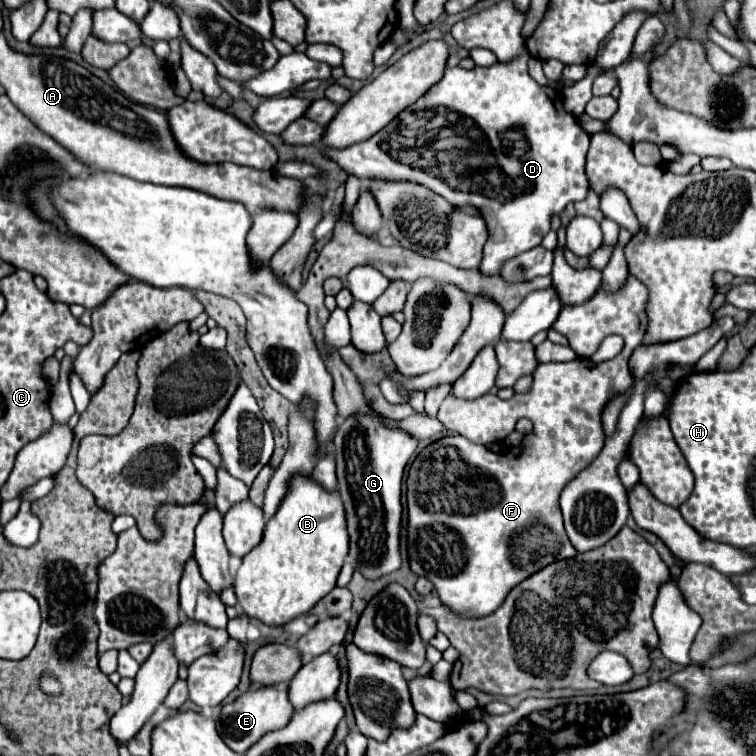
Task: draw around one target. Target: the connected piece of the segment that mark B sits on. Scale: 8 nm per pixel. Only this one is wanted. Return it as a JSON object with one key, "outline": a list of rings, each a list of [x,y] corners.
{"outline":[[[297,474],[289,480],[289,490],[281,500],[275,516],[267,522],[263,540],[241,558],[241,566],[235,576],[237,606],[245,610],[249,618],[257,618],[269,626],[281,626],[305,612],[309,612],[325,594],[335,588],[339,570],[349,552],[349,532],[345,506],[337,490],[323,488],[311,474]]]}

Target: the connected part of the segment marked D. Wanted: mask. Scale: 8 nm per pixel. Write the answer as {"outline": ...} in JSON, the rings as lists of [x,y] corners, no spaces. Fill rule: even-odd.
{"outline":[[[523,46],[523,52],[519,56],[515,56],[511,62],[495,62],[493,66],[487,66],[487,68],[481,68],[481,66],[475,66],[473,70],[465,70],[465,68],[445,68],[445,74],[443,78],[433,84],[417,102],[413,102],[411,106],[407,106],[395,120],[391,120],[381,132],[377,132],[373,138],[361,142],[361,144],[355,144],[355,146],[349,146],[345,150],[331,150],[331,148],[321,148],[323,154],[327,154],[331,160],[335,160],[341,168],[347,170],[347,174],[355,174],[359,176],[361,180],[387,180],[387,182],[413,182],[413,184],[421,184],[425,188],[429,188],[431,192],[443,196],[449,204],[453,206],[473,206],[481,212],[483,220],[487,222],[487,228],[489,228],[489,242],[485,244],[485,250],[483,250],[483,260],[481,260],[481,266],[479,270],[485,274],[485,276],[491,276],[491,274],[499,274],[503,264],[509,260],[509,258],[515,258],[519,256],[521,252],[527,252],[535,246],[541,244],[541,240],[545,238],[545,234],[551,230],[551,216],[553,214],[561,214],[561,210],[569,204],[569,202],[577,202],[577,200],[583,200],[589,192],[589,182],[587,182],[587,176],[585,176],[585,156],[587,156],[587,150],[589,150],[589,134],[583,132],[583,128],[577,124],[577,120],[573,116],[569,116],[569,112],[565,112],[563,108],[563,96],[559,90],[553,90],[549,86],[541,86],[539,82],[535,82],[529,72],[527,72],[527,62],[529,62],[529,52],[527,48]]]}

